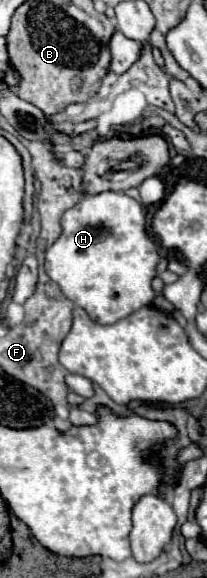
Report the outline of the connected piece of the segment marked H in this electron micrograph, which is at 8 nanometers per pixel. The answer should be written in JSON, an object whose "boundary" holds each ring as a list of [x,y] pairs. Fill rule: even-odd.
{"boundary":[[[105,191],[99,195],[87,195],[65,211],[61,217],[61,235],[45,253],[45,273],[61,287],[63,295],[77,307],[85,309],[95,323],[109,325],[125,319],[139,307],[153,303],[155,291],[151,281],[157,275],[159,257],[159,247],[147,233],[145,207],[121,191]]]}

